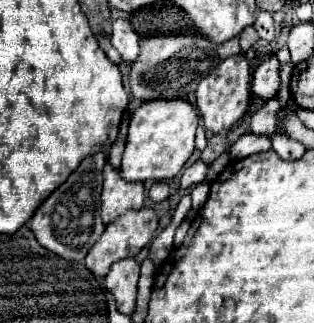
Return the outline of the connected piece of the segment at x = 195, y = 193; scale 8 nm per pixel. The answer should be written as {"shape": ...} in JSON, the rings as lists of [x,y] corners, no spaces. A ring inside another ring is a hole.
{"shape":[[[200,183],[195,189],[191,192],[192,199],[192,210],[199,211],[202,206],[204,206],[208,196],[209,196],[210,186],[206,183]]]}

